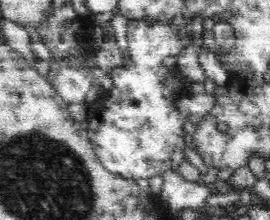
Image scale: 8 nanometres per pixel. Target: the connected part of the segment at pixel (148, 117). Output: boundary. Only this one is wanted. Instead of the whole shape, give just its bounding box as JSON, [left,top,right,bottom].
[87,19,191,180]

